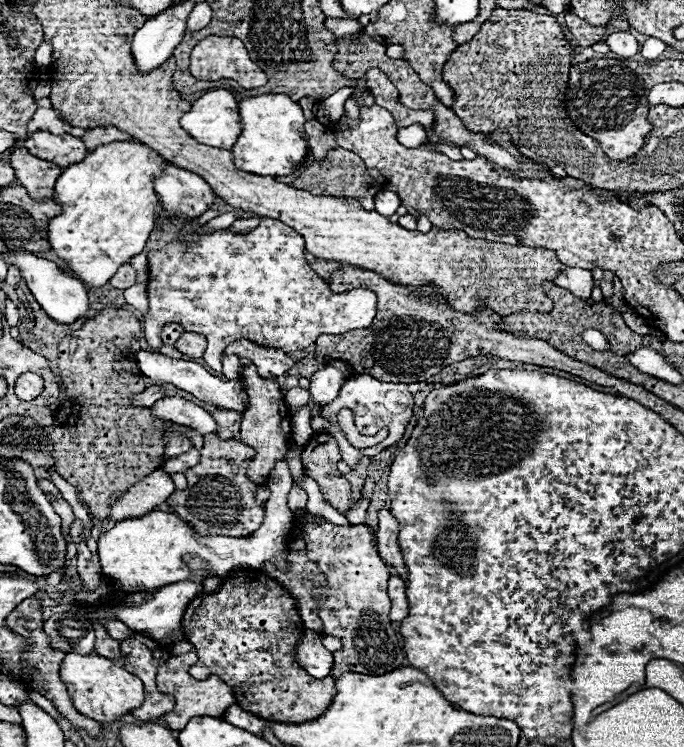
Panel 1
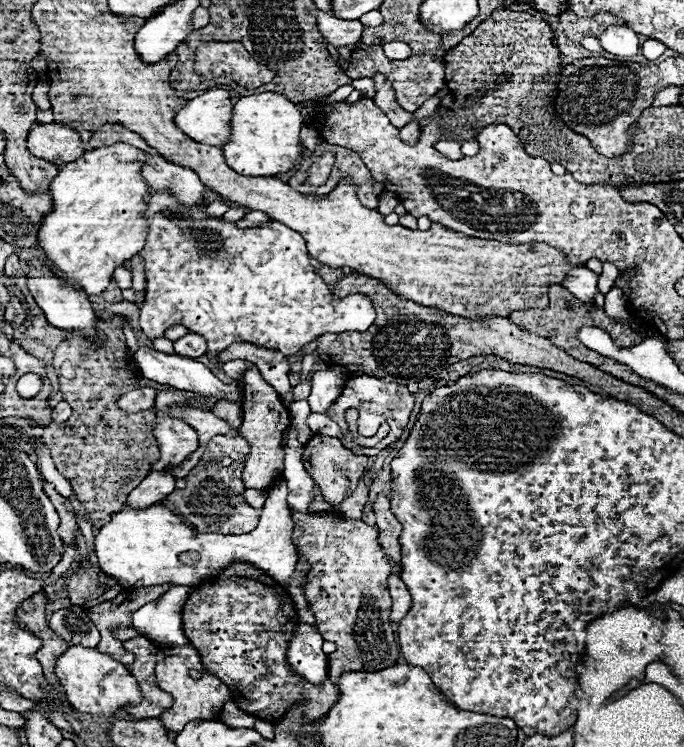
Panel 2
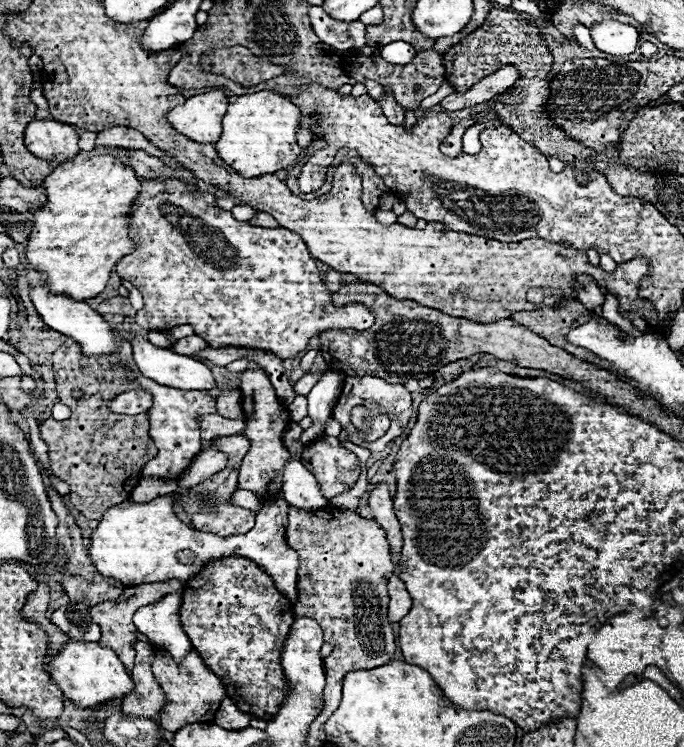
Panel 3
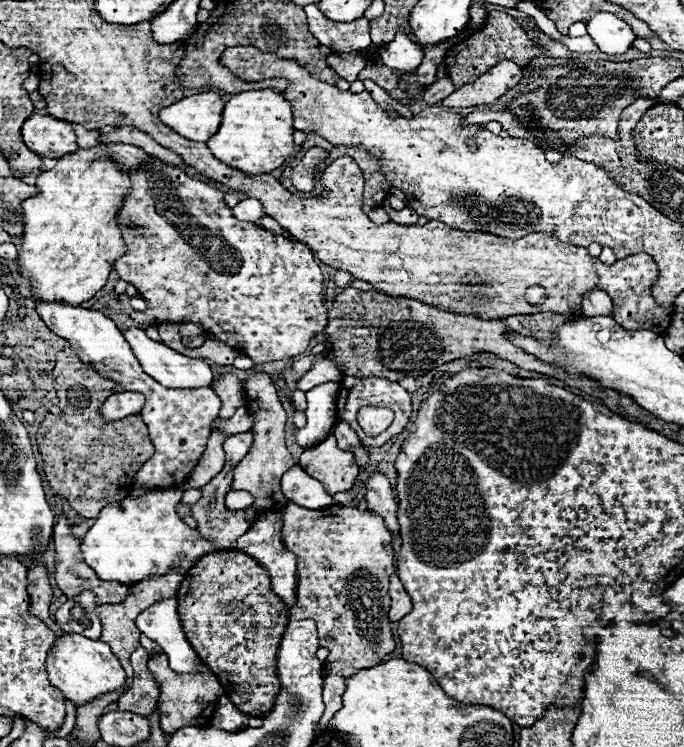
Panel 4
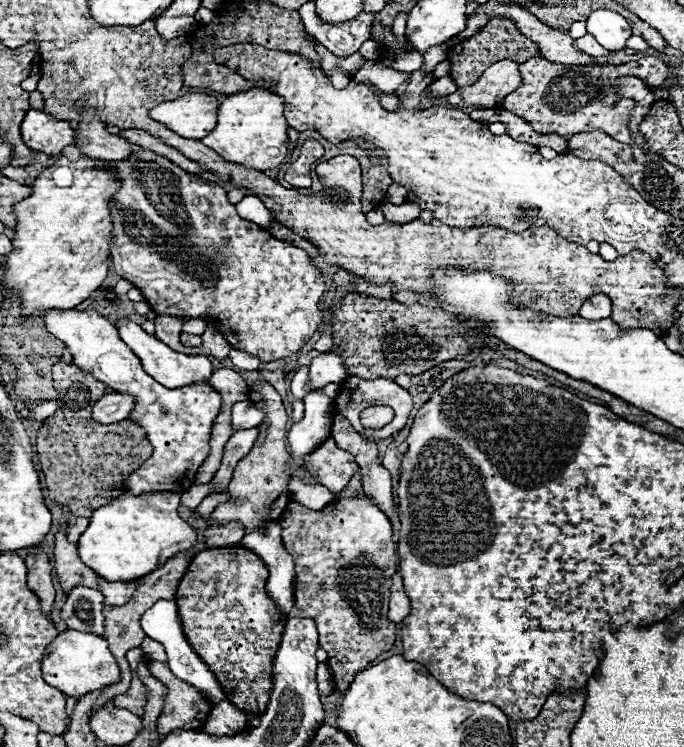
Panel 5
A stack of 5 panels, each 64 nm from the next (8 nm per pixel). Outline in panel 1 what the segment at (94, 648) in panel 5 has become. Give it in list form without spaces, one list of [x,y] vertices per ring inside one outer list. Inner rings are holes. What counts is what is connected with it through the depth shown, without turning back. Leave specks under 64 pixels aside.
[[[66,654],[64,662],[60,664],[60,678],[68,688],[68,694],[76,706],[76,710],[96,722],[112,722],[120,716],[128,714],[136,706],[144,702],[142,682],[118,666],[114,660],[98,656],[98,654]]]

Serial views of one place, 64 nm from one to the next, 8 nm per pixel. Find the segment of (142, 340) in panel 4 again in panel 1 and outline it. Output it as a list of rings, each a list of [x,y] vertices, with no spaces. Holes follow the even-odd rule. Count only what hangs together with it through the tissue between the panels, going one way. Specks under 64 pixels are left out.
[[[140,350],[140,352],[136,352],[136,362],[138,362],[138,368],[142,370],[144,376],[156,380],[158,384],[174,384],[176,388],[194,394],[202,402],[210,402],[210,404],[220,406],[224,410],[238,410],[240,414],[248,406],[248,396],[246,396],[246,390],[244,390],[244,386],[242,386],[240,380],[222,382],[220,378],[212,376],[210,372],[206,372],[204,366],[200,366],[200,364],[192,362],[192,360],[176,360],[176,358],[168,358],[164,354],[158,354],[158,352]]]

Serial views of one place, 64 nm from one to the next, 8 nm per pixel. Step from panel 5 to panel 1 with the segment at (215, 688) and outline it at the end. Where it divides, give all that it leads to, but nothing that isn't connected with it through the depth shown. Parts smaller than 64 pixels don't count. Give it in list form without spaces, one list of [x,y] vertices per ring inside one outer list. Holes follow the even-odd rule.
[[[196,578],[196,580],[186,580],[186,582],[176,582],[176,584],[168,584],[160,590],[156,590],[156,594],[146,600],[142,606],[118,606],[118,618],[134,632],[140,632],[152,640],[158,642],[174,642],[172,638],[182,638],[182,630],[180,630],[180,622],[182,622],[182,614],[186,610],[186,604],[198,596],[202,592],[202,580],[204,578]]]

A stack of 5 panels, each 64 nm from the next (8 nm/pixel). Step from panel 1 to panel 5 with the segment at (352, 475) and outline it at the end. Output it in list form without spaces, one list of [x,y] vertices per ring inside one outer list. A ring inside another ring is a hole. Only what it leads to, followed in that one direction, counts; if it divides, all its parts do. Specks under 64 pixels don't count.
[[[328,438],[306,460],[308,460],[310,470],[314,470],[318,474],[320,484],[332,492],[344,490],[348,486],[350,478],[354,476],[354,472],[358,470],[354,456],[350,452],[338,448],[332,438]]]

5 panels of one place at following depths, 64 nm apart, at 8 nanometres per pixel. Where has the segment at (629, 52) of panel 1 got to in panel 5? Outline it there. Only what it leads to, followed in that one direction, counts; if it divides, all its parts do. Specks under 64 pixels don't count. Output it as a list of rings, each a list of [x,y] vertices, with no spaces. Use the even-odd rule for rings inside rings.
[[[608,10],[592,12],[586,20],[586,28],[588,28],[588,34],[598,40],[598,44],[614,52],[624,50],[626,40],[632,36],[630,24],[620,14],[608,12]]]

